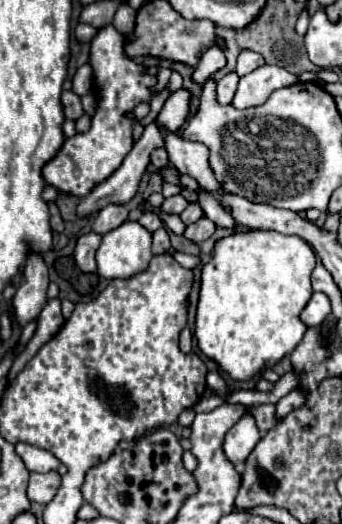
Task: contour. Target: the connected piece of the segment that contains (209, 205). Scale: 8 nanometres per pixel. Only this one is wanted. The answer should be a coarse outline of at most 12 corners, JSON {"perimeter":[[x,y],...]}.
{"perimeter":[[199,194],[205,216],[217,226],[235,228],[235,220],[209,194]]}

